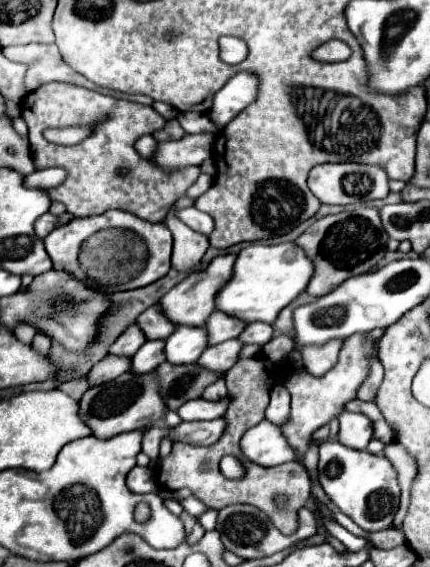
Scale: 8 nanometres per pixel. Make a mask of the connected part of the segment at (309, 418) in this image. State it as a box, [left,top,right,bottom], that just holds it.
[282,333,378,455]

